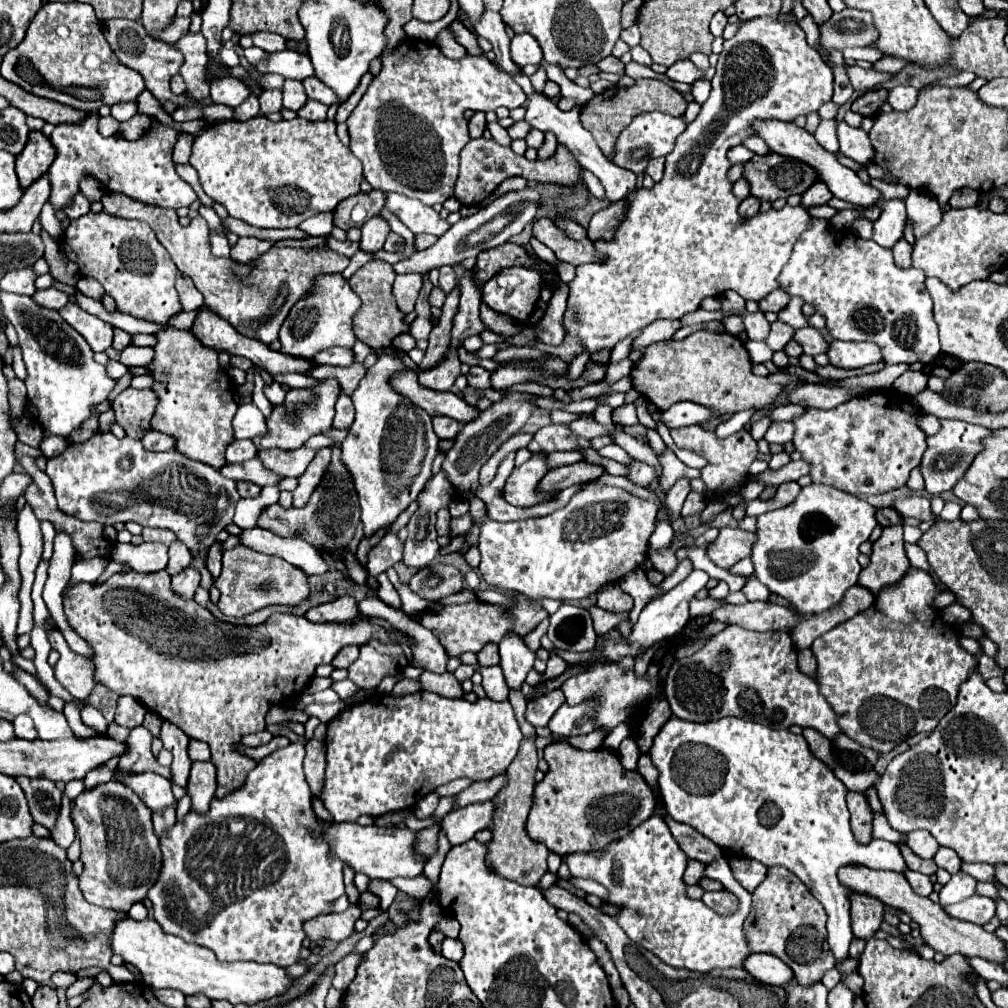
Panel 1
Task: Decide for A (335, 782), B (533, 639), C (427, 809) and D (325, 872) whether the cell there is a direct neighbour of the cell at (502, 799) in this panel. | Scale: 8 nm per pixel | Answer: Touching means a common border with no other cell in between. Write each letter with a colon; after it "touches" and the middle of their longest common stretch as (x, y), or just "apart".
A: touches (515, 755)
B: apart
C: apart
D: apart

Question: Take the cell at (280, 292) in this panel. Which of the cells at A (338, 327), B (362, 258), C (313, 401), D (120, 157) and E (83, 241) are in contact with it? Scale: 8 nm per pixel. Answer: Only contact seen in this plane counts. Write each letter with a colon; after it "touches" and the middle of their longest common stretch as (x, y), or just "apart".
A: touches (305, 298)
B: touches (346, 267)
C: apart
D: touches (139, 200)
E: touches (152, 232)

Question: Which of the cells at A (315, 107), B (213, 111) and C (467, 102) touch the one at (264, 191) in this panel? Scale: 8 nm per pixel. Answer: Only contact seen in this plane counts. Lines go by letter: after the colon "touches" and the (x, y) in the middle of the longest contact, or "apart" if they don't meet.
A: touches (310, 119)
B: touches (221, 120)
C: touches (357, 159)

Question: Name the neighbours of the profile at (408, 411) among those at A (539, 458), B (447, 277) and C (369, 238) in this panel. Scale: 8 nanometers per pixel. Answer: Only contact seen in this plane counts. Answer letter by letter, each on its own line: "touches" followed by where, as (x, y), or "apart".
A: apart
B: apart
C: apart

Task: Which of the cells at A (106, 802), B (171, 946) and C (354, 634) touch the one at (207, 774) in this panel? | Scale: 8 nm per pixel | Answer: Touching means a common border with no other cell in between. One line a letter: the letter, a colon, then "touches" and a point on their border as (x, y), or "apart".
A: apart
B: apart
C: touches (216, 776)

